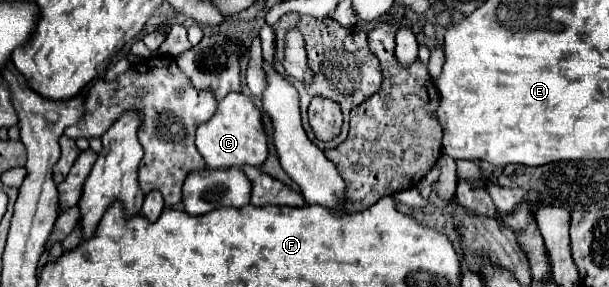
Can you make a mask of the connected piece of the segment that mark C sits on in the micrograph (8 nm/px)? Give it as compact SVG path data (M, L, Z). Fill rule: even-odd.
M228 94L218 104L216 114L196 130L196 146L210 170L262 166L268 156L268 136L262 124L260 110L246 94Z

